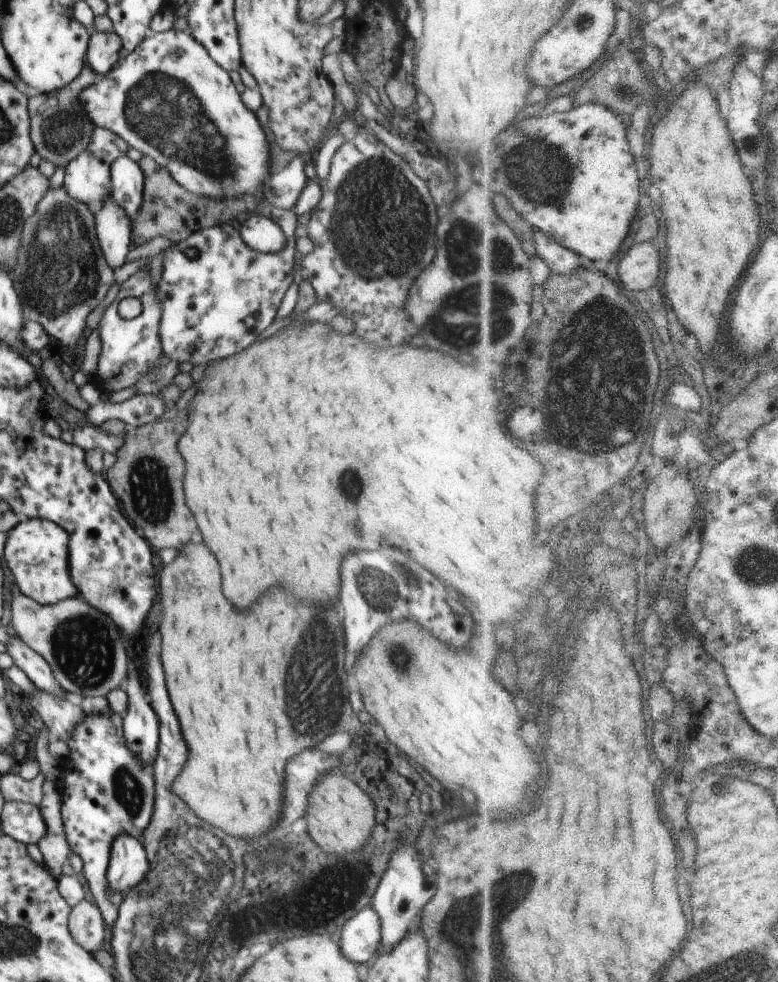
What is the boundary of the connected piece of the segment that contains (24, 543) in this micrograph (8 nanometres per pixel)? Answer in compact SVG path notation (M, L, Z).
M41 518L19 522L7 532L4 558L22 594L41 605L78 596L68 570L68 543L69 534L61 526Z

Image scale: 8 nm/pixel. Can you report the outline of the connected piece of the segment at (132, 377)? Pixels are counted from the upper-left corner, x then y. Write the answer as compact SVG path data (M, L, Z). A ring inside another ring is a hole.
M143 268L122 282L118 295L99 321L101 353L94 381L90 384L94 384L102 393L112 394L122 388L135 388L138 395L162 396L160 390L174 382L174 376L183 366L162 351L159 335L162 305L157 297L158 285L152 283L149 271L149 268ZM128 296L138 298L142 304L140 315L130 320L121 319L117 311L120 300Z

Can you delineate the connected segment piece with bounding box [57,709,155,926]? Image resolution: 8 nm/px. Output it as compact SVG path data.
M110 709L107 713L85 714L85 717L73 728L70 738L67 740L66 744L70 750L70 755L67 757L68 766L66 766L66 768L60 768L61 776L57 781L61 794L61 817L63 820L65 835L69 848L83 860L84 876L89 884L88 888L90 888L90 892L92 892L94 896L92 900L96 902L96 906L101 910L101 915L105 924L112 926L117 917L117 910L109 901L110 898L108 898L110 892L106 876L111 857L111 848L115 839L120 835L130 834L132 837L137 837L143 834L151 821L153 808L155 805L155 772L153 771L153 763L142 764L137 759L137 756L129 749L123 733L123 716L117 712L114 712L112 709Z

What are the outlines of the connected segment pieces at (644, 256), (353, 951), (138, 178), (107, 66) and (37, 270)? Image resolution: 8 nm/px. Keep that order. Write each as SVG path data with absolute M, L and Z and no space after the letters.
M652 242L638 243L624 256L618 271L626 288L646 292L655 288L662 274L662 254Z
M366 906L343 926L339 947L344 958L353 963L371 963L381 939L379 914L371 906Z
M123 155L111 164L110 196L126 211L131 222L143 201L145 176L139 163Z
M94 32L89 36L85 64L92 68L96 80L104 78L118 63L122 40L115 32Z
M50 187L36 205L35 213L25 222L17 264L10 276L21 300L26 319L39 322L47 333L62 346L76 352L86 339L86 318L104 300L106 292L114 284L114 273L106 262L95 229L95 216L88 205L72 198L62 187Z

